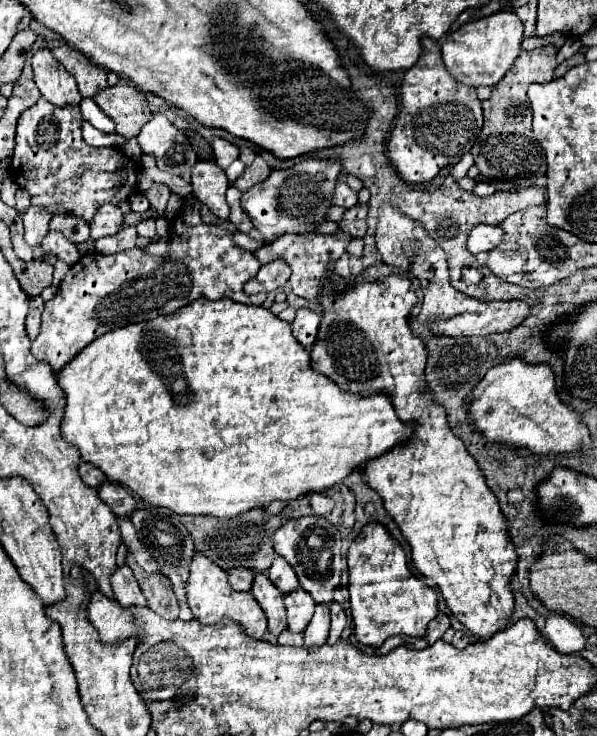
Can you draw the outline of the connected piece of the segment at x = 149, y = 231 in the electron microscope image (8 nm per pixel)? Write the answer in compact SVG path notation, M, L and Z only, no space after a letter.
M153 218L141 220L141 222L137 224L137 232L139 232L139 236L145 236L145 238L155 238L155 220L153 220Z

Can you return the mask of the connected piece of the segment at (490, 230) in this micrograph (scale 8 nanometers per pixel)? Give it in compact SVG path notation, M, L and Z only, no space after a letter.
M475 226L467 238L467 250L471 254L477 252L489 252L495 246L499 246L499 242L503 240L503 228L501 226Z

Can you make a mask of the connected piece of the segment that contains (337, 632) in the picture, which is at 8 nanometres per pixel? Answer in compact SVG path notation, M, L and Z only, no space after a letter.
M331 602L331 634L329 634L329 644L335 644L341 638L341 632L347 624L347 616L345 610L341 608L339 602Z

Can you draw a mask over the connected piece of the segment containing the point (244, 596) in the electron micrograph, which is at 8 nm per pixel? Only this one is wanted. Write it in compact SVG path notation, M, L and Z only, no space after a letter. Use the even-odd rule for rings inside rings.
M195 552L191 560L191 574L187 580L187 604L195 616L195 620L203 624L219 624L225 618L237 622L243 626L243 630L251 638L261 638L267 632L267 618L261 610L261 606L255 602L255 598L249 592L235 592L227 584L227 574L223 568L215 566L203 552ZM201 584L201 588L199 588Z

